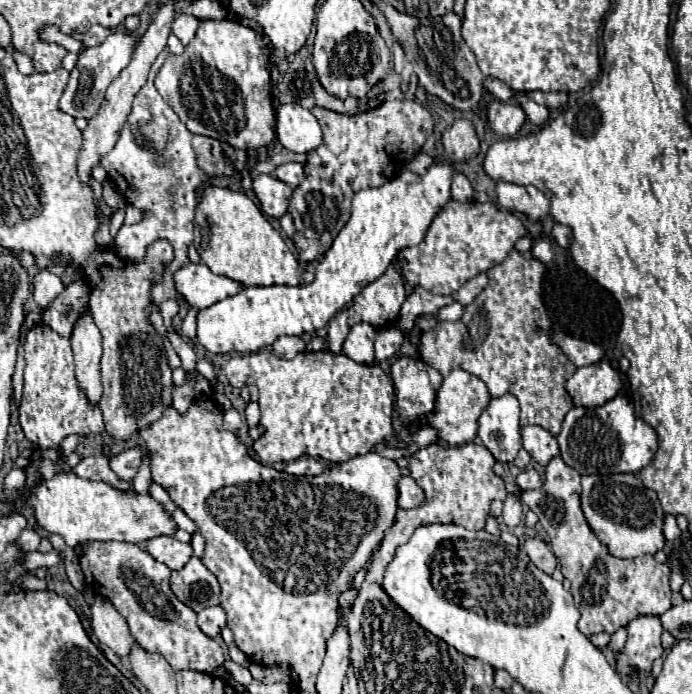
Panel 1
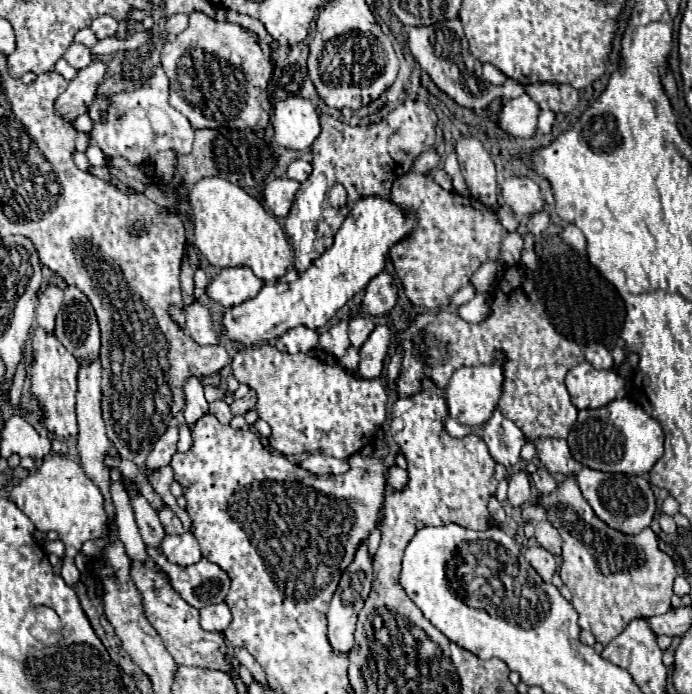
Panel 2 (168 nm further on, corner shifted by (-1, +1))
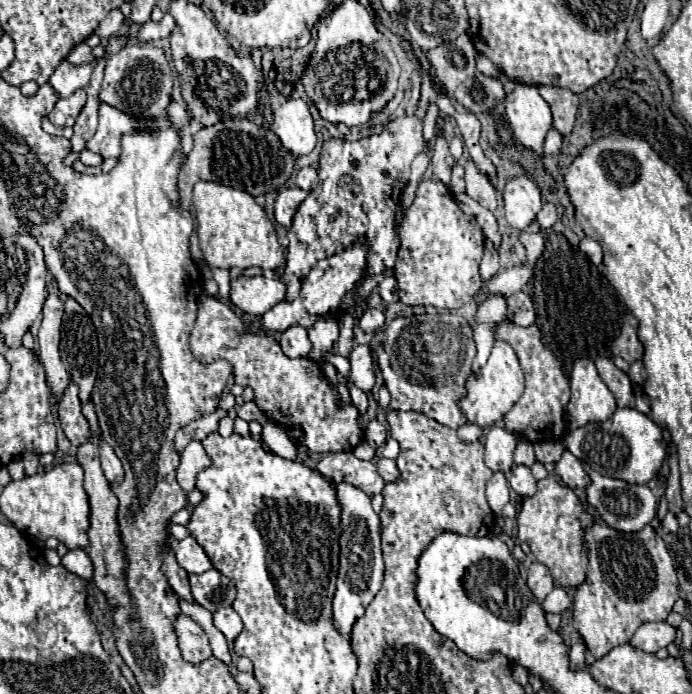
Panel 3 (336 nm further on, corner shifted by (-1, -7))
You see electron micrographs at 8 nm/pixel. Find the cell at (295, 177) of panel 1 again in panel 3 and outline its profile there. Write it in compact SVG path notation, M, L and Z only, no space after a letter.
M306 166L296 174L296 186L306 192L310 192L316 186L316 182L318 182L318 174L316 174L316 168L312 166Z

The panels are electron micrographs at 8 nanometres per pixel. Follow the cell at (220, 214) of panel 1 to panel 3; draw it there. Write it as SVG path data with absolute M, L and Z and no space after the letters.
M200 180L194 186L194 210L198 220L200 250L210 268L244 270L258 266L274 272L284 264L284 248L276 238L276 230L262 206L258 206L248 192Z

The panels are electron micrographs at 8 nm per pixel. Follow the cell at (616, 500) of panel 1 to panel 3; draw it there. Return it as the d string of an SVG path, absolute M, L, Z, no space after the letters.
M592 470L588 474L592 484L588 484L586 488L586 500L610 528L620 532L640 532L646 524L652 522L652 518L656 516L656 496L648 486L628 484L624 480L600 476L598 472Z

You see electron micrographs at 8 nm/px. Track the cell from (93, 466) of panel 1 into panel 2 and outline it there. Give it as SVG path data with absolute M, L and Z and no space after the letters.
M136 496L136 500L130 498L130 504L136 512L136 522L138 522L138 528L140 528L140 534L144 538L146 546L160 550L160 544L162 544L166 532L158 520L158 512L148 504L148 500L144 496Z

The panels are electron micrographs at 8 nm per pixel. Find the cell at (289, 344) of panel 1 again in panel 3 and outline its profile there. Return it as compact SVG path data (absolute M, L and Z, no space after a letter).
M292 326L286 332L282 332L280 346L288 358L308 356L312 350L312 342L308 340L308 332L302 326Z

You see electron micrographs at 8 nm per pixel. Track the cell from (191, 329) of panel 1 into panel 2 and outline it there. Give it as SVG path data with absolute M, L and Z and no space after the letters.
M198 268L194 275L194 300L198 300L202 294L204 294L204 288L206 288L206 284L208 284L208 278L206 278L206 272L204 272L204 268Z

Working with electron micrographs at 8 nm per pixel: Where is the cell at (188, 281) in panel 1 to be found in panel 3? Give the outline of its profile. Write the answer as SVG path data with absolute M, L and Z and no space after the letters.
M234 276L230 282L232 306L254 316L260 316L282 302L284 294L284 282L266 276Z

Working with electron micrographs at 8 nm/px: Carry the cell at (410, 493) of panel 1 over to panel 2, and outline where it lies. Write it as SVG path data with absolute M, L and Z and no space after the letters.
M390 466L388 468L388 484L392 484L394 488L404 488L404 484L408 482L408 472L400 466Z

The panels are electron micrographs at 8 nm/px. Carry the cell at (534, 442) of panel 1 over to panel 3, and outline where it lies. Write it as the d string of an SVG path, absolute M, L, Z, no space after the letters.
M570 452L562 454L562 458L554 464L554 470L556 470L558 478L570 488L586 488L590 484L590 478L584 472L582 464Z

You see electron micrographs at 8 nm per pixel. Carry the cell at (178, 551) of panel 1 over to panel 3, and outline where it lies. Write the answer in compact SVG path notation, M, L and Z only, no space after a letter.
M188 536L188 538L180 540L180 542L174 542L172 550L174 550L174 556L176 556L178 564L188 574L202 574L202 572L212 568L206 552L198 546L198 542L192 536Z

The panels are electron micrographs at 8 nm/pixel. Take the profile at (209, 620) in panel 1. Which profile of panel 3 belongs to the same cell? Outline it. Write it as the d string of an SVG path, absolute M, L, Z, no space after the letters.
M230 606L216 610L212 614L212 620L214 620L214 626L226 636L228 644L242 632L242 620Z

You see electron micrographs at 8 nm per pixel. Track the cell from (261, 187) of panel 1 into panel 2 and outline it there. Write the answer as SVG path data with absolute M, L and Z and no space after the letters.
M276 178L276 180L268 182L266 190L264 190L264 200L266 200L268 210L274 216L288 216L298 188L300 188L300 184L290 178Z

